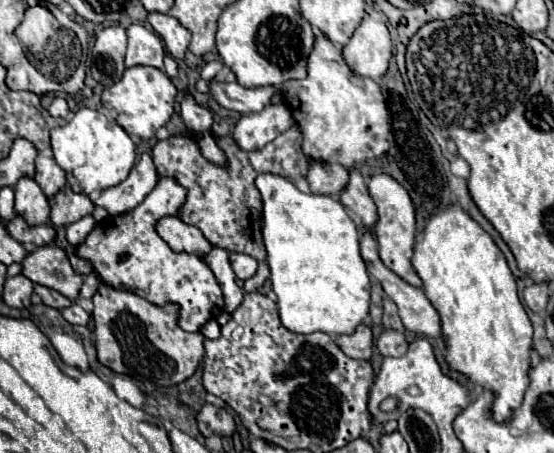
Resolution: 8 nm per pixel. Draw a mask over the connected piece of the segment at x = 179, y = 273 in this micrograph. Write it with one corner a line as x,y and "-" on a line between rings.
171,177
159,179
155,189
133,211
97,223
77,247
77,255
89,259
103,283
115,289
137,293
155,305
177,303
181,307
179,325
185,331
199,331
211,317
215,319
223,311
221,287
203,257
171,251
155,231
161,217
177,215
177,205
181,205
181,201
185,201
185,189
181,189

